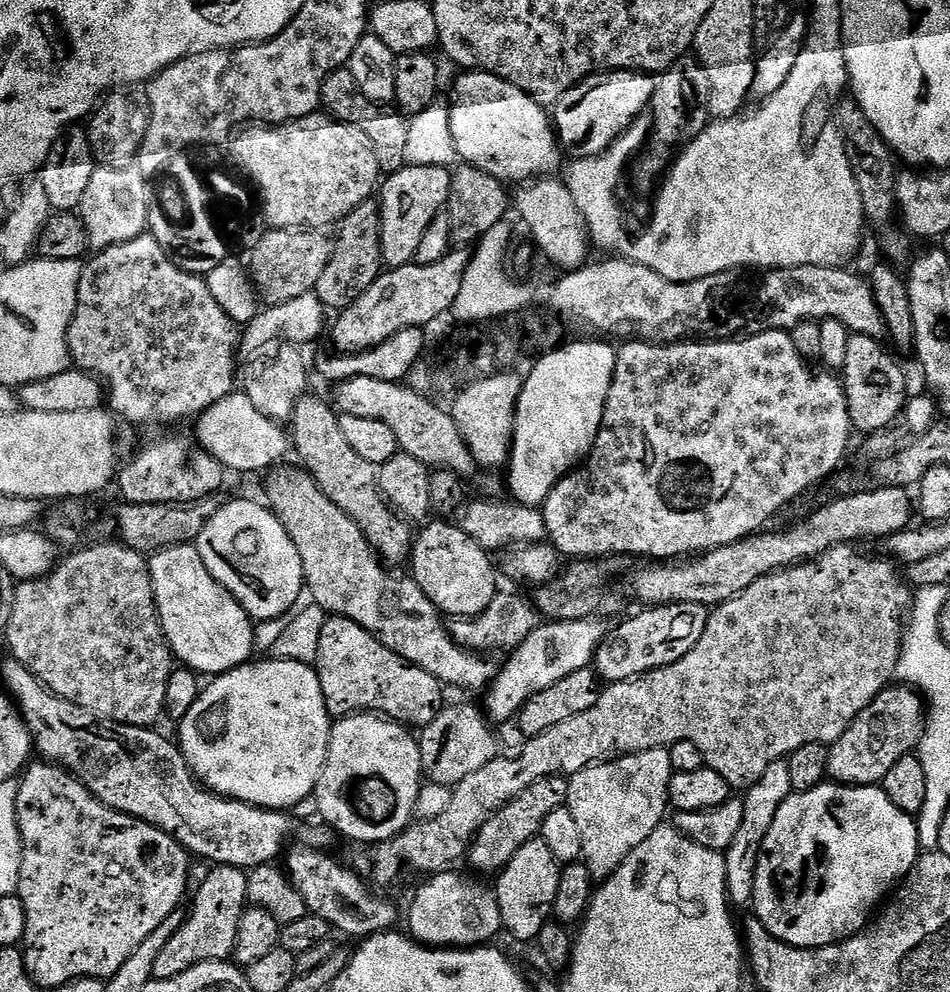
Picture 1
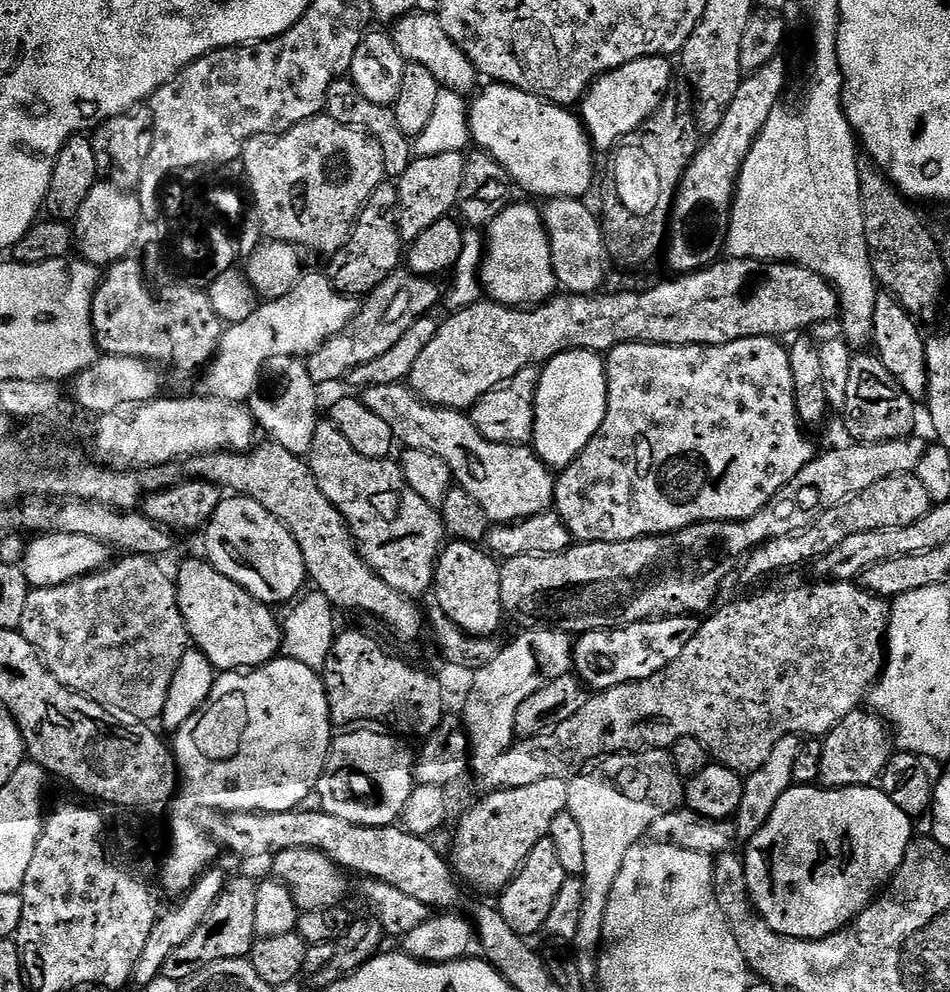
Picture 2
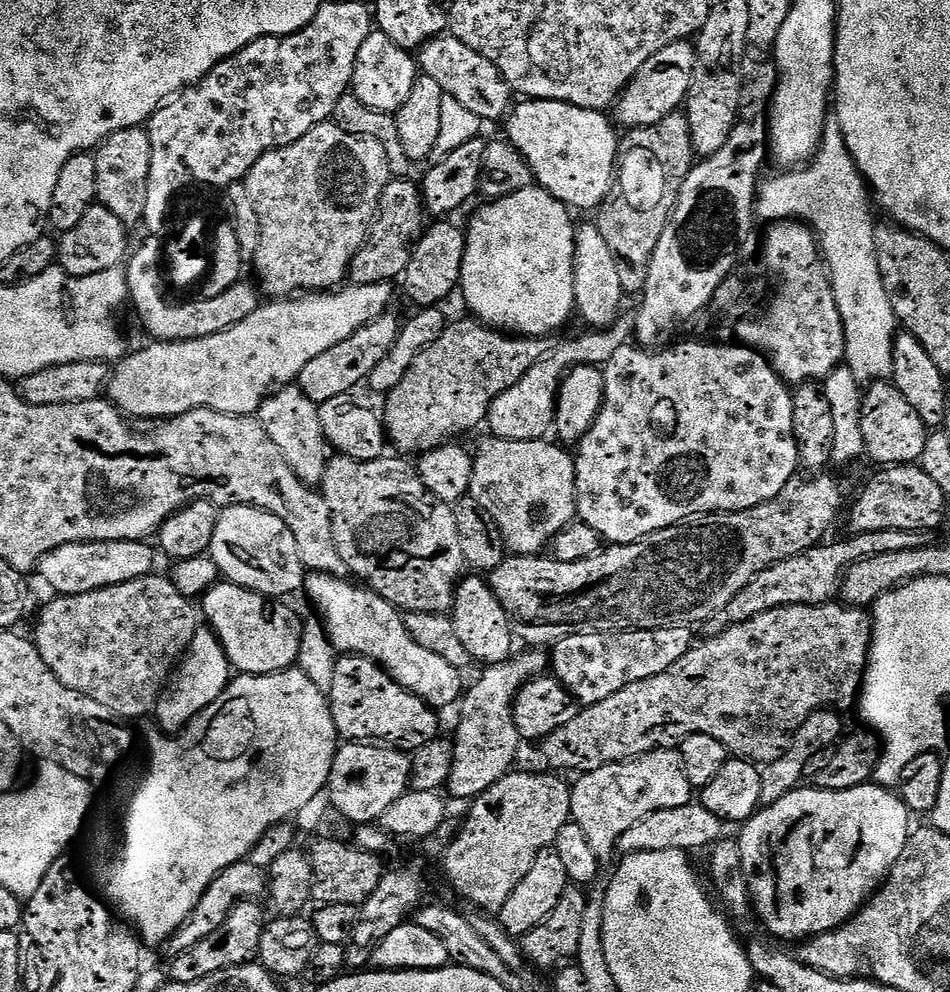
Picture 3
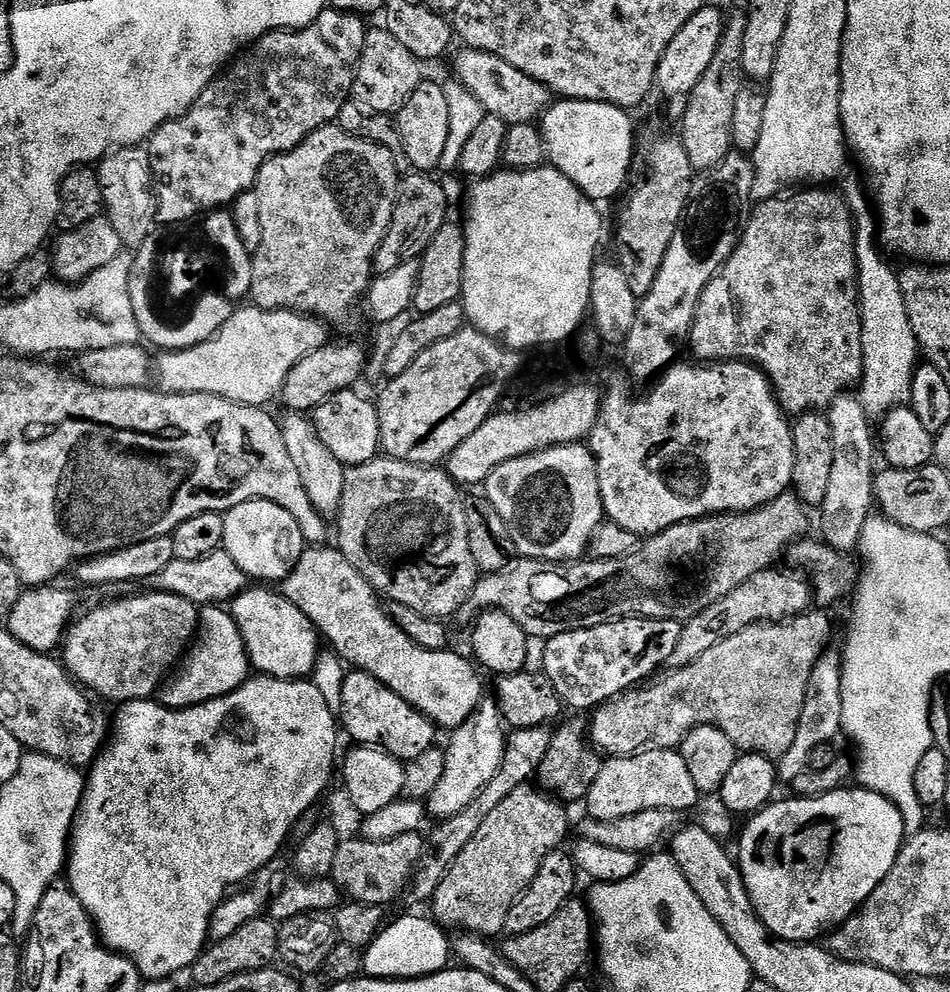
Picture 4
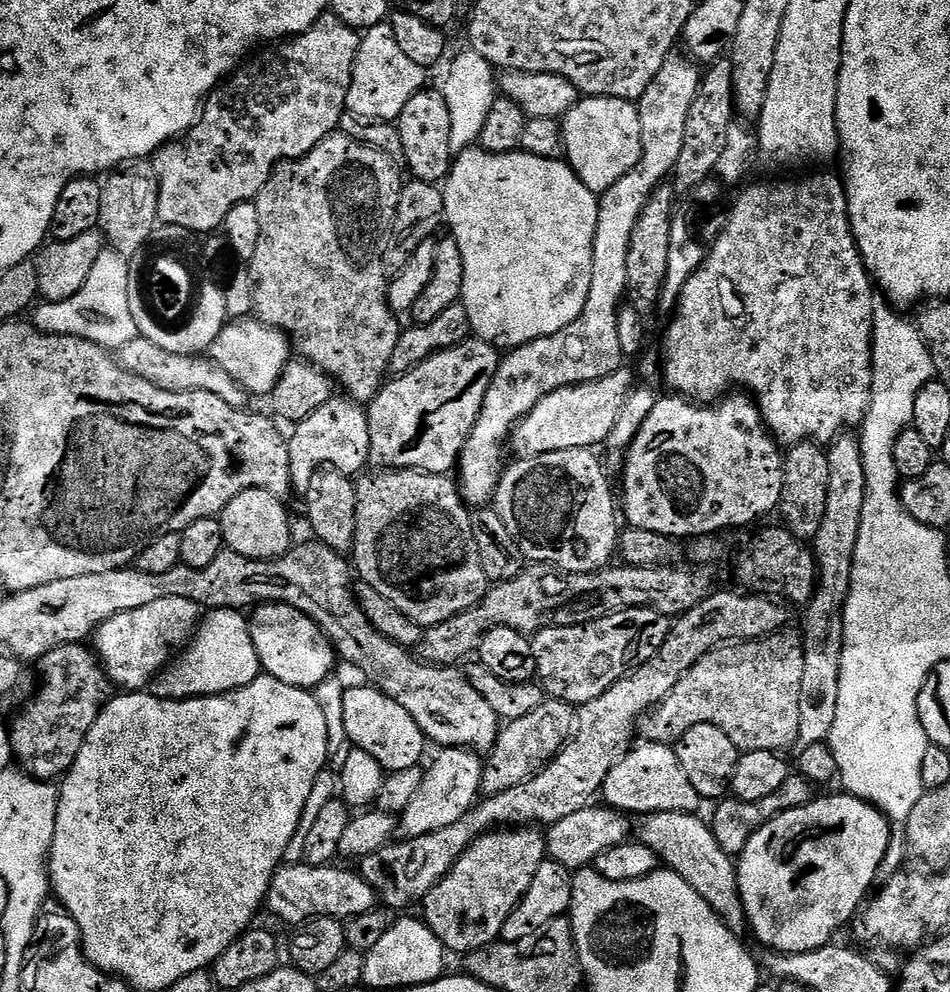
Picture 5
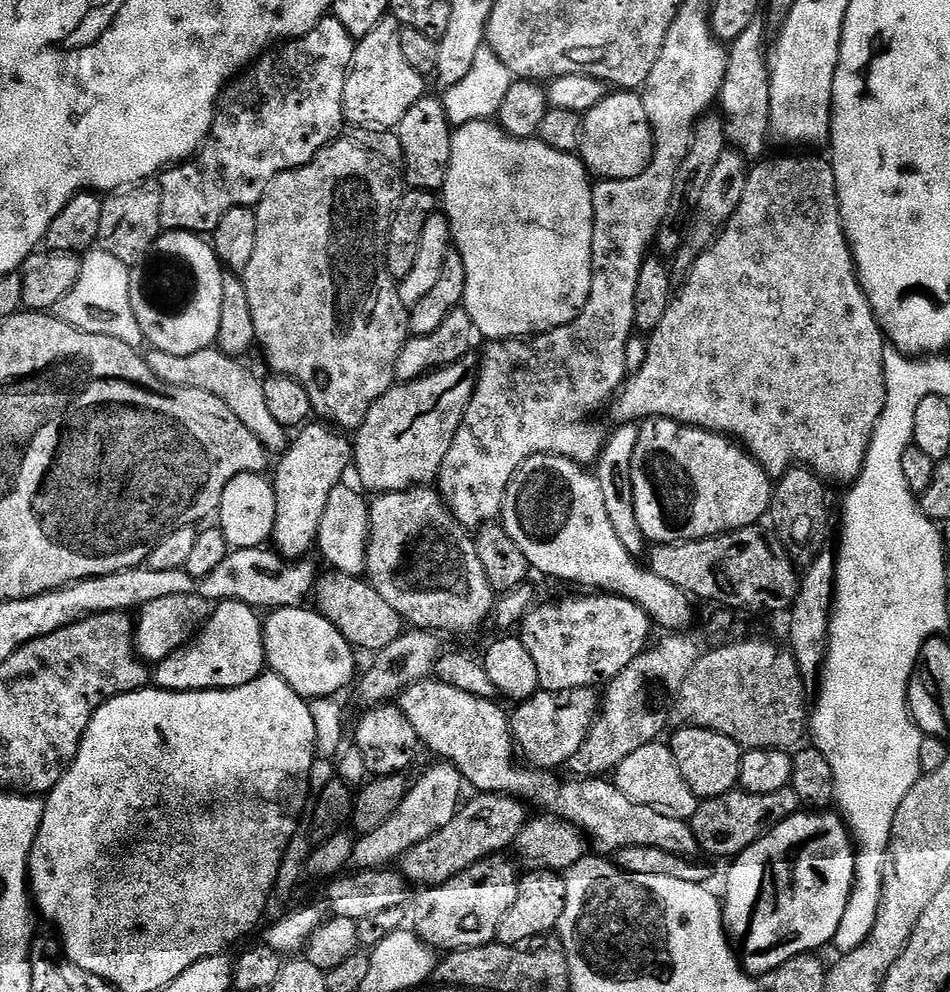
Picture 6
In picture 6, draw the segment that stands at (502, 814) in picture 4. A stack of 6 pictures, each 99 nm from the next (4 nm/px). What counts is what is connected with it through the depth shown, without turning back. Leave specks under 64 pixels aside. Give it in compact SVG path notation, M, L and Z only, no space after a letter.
M489 858L468 868L462 874L458 874L450 882L440 885L438 888L431 889L432 909L424 916L424 921L418 927L418 935L429 948L437 953L454 954L463 948L477 948L493 943L497 939L500 922L504 918L504 913L514 906L520 890L521 873L516 873L516 868L504 858Z

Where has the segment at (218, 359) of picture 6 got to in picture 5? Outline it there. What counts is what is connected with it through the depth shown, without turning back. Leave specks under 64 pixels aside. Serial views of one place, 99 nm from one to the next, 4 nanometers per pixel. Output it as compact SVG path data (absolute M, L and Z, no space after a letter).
M139 334L134 342L126 342L118 350L118 359L124 369L138 378L144 378L150 382L150 386L158 386L158 390L170 390L171 392L205 392L222 398L230 406L243 409L244 403L250 400L249 393L235 380L222 366L218 366L207 355L183 356L182 354L170 354L170 350L162 350L162 346L154 346Z

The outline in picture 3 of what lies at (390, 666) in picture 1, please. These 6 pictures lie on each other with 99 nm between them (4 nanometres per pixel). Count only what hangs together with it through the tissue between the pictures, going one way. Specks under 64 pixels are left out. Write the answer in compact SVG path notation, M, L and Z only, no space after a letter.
M344 654L337 659L334 666L334 678L328 692L328 705L334 718L337 737L348 742L379 742L384 746L400 749L405 754L418 751L426 742L437 739L441 735L440 720L437 709L431 708L422 698L418 698L410 690L398 686L390 674L386 674L380 665L365 656Z

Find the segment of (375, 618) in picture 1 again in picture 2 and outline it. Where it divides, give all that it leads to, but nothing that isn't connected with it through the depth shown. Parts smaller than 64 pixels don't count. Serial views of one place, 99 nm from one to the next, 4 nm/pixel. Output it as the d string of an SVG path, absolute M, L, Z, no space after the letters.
M260 442L246 452L209 452L207 454L191 457L184 468L184 476L204 481L205 484L214 484L221 490L231 490L241 496L248 496L254 502L263 506L270 515L283 522L288 528L288 533L296 539L300 547L300 553L304 555L304 571L307 579L312 580L315 587L329 599L337 609L357 608L360 612L369 612L372 616L378 616L385 620L398 635L404 640L416 640L420 631L425 631L426 616L415 599L404 596L393 586L388 586L382 580L379 573L371 568L359 552L356 551L356 541L352 539L352 531L348 529L348 523L342 518L342 514L318 490L318 482L314 478L311 468L301 457L290 454L280 444Z

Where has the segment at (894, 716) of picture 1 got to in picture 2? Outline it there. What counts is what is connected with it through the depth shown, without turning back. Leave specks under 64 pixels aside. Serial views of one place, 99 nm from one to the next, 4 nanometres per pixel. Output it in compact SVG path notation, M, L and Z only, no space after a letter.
M857 710L846 714L834 730L823 737L819 783L825 788L859 788L872 786L884 774L884 768L894 755L890 728L879 715Z

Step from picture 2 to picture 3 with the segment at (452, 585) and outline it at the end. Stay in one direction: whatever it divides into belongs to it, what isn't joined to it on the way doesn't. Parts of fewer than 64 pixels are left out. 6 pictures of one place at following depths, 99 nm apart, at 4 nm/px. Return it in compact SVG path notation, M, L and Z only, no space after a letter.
M468 574L457 583L455 603L450 617L459 641L473 661L481 660L481 665L491 666L511 659L514 652L512 649L514 626L510 614L498 602L497 596L493 594L491 583L483 575Z

